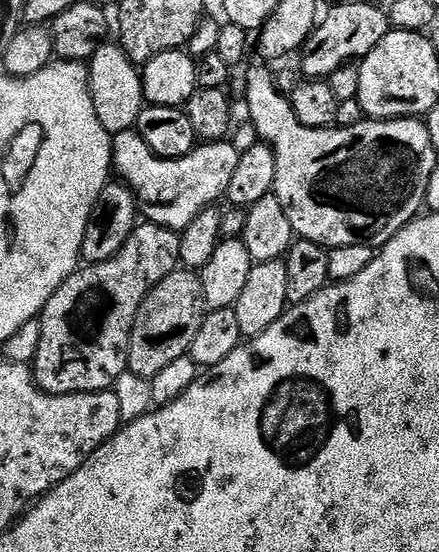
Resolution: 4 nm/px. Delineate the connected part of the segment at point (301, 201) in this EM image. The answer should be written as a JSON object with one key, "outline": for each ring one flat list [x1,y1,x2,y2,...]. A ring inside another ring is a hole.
{"outline":[[252,69,248,73,248,113,260,136,257,138,270,145,276,157,272,191,279,199,293,234,303,241,318,243,328,249,354,245,352,237,347,236,345,231,344,217,340,217,340,213,332,213,332,209,320,209,320,205,312,205,308,186,320,165,335,159,344,145,351,145,355,137,364,133,364,129,359,129,355,124,351,127,318,129,304,126,292,113,289,98,276,90,271,75,264,69]]}

